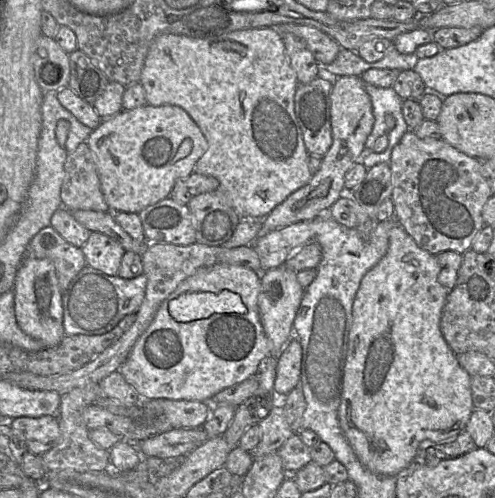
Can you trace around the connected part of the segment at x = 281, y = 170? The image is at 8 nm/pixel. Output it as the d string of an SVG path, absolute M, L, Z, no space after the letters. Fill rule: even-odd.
M276 27L236 30L206 39L192 38L172 33L160 34L153 39L149 46L139 83L142 84L144 88L146 103L153 106L164 104L180 106L198 125L207 140L207 150L196 162L193 172L215 177L219 182L218 189L242 219L264 219L289 195L310 181L313 175L309 169L310 154L306 149L302 130L295 114L294 97L299 83L296 72L291 66L287 55L283 35Z

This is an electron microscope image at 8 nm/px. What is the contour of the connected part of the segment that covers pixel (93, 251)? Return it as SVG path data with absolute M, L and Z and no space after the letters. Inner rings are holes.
M94 231L91 232L81 249L86 259L86 265L107 275L118 275L125 249L117 240Z

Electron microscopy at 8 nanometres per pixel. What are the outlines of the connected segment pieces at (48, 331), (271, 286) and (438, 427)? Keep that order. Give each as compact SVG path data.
M24 258L16 272L13 292L16 322L22 331L41 340L45 347L58 345L66 336L63 327L63 291L59 288L52 261L45 258Z
M279 266L261 272L259 312L262 325L270 344L270 356L278 356L290 339L293 338L293 322L299 309L304 288L297 280L297 272Z
M400 224L389 231L389 246L385 256L362 278L352 308L352 325L349 331L348 350L342 376L341 402L338 410L340 427L361 463L370 471L382 476L397 476L407 468L424 448L439 445L465 431L474 410L470 387L471 376L460 366L456 354L445 341L440 329L442 310L449 290L438 281L439 266L436 257L420 248Z

